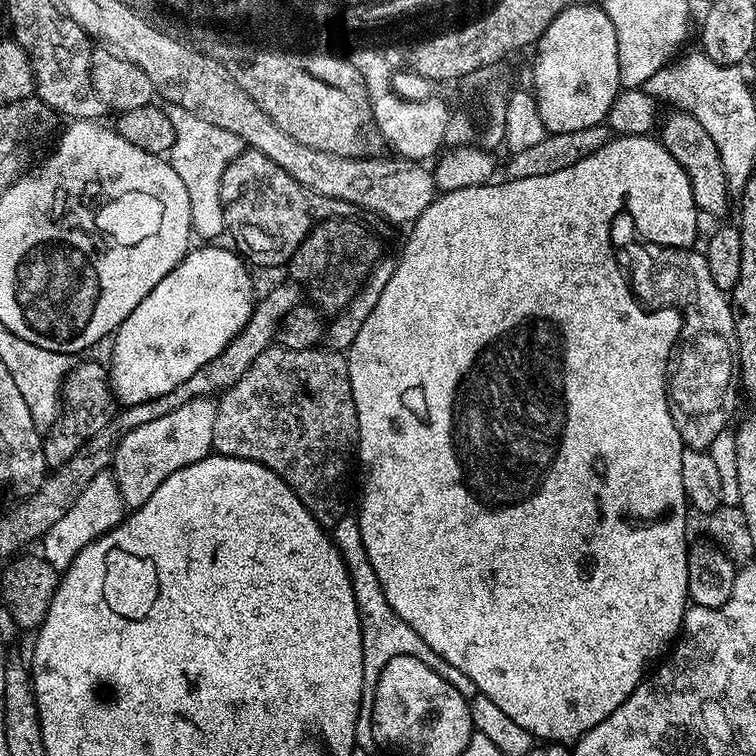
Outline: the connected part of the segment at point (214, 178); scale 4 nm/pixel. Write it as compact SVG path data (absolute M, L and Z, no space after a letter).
M167 105L164 108L166 118L174 125L176 142L170 153L170 163L174 174L182 178L186 194L190 194L190 218L192 231L201 241L216 242L225 235L224 203L220 197L220 187L224 184L224 175L228 167L240 157L246 148L245 144L234 134L182 110L182 106Z

